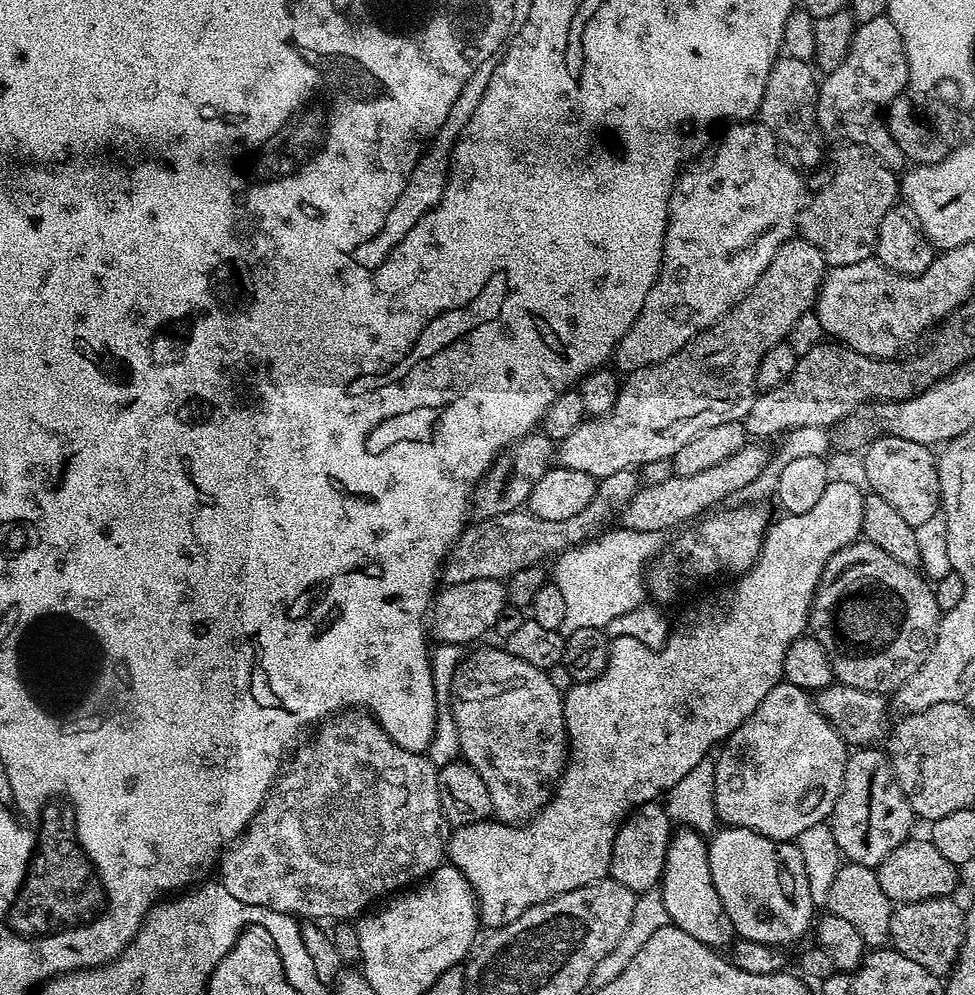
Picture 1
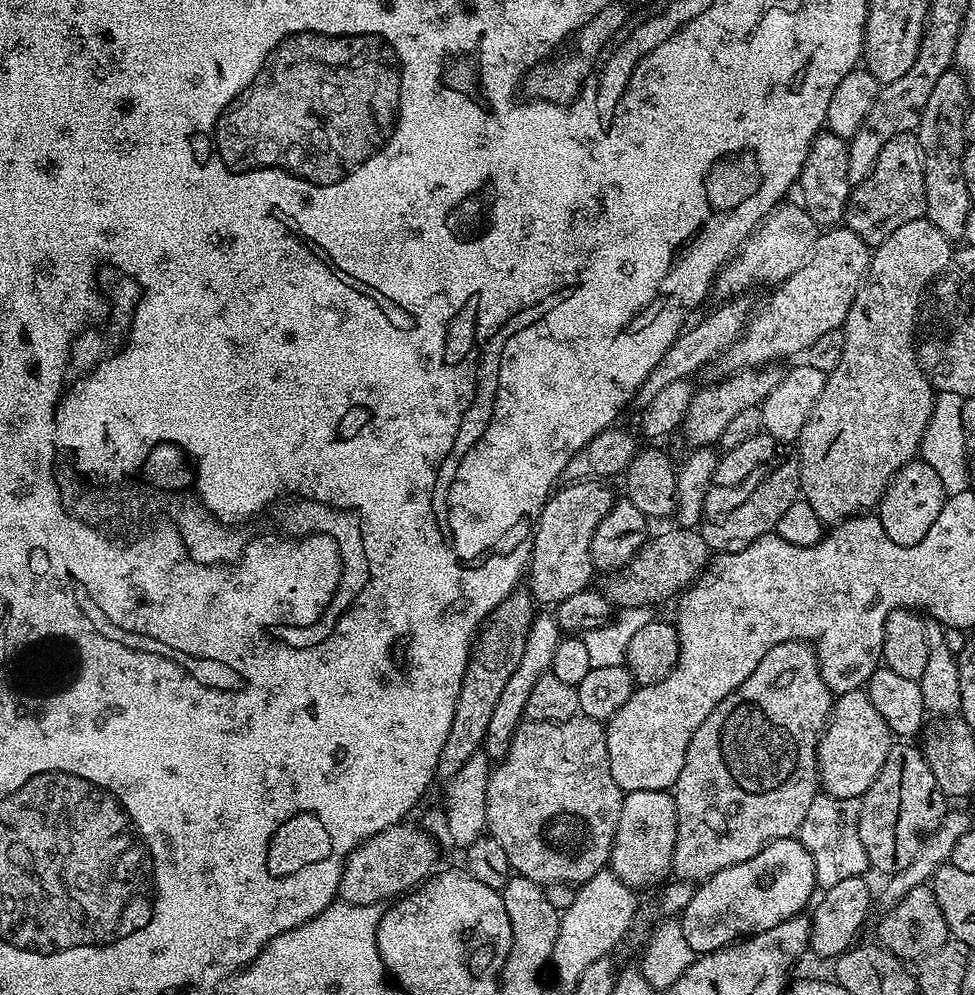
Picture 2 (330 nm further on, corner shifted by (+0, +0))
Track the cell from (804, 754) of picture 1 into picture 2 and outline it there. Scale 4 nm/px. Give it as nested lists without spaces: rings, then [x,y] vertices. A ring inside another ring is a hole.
[[[867,691],[836,696],[832,715],[816,747],[819,787],[834,798],[859,801],[874,778],[878,778],[878,770],[882,770],[882,762],[886,762],[886,754],[892,749],[893,743],[894,737],[888,723],[882,714],[878,714],[878,710],[874,710],[874,702],[870,702]]]

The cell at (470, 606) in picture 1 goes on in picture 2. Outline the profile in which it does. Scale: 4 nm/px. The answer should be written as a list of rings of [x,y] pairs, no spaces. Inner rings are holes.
[[[600,478],[579,480],[557,487],[534,520],[534,535],[530,541],[530,559],[526,569],[526,584],[533,601],[549,606],[558,605],[572,594],[592,584],[594,565],[590,542],[598,522],[612,507],[614,495]]]

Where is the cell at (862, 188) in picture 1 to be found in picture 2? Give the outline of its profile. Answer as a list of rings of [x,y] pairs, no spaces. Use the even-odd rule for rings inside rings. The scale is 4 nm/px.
[[[915,131],[899,132],[884,143],[870,175],[849,191],[843,223],[854,230],[864,244],[875,246],[890,238],[898,226],[925,219],[927,210],[922,146]]]

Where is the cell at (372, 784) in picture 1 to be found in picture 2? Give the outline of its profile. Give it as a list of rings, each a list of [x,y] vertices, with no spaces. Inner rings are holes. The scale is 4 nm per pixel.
[[[401,822],[391,824],[386,830],[376,832],[368,840],[364,840],[344,861],[344,873],[340,879],[339,899],[346,904],[380,904],[391,901],[412,891],[433,875],[436,864],[437,841],[431,832],[425,830],[419,823]]]

